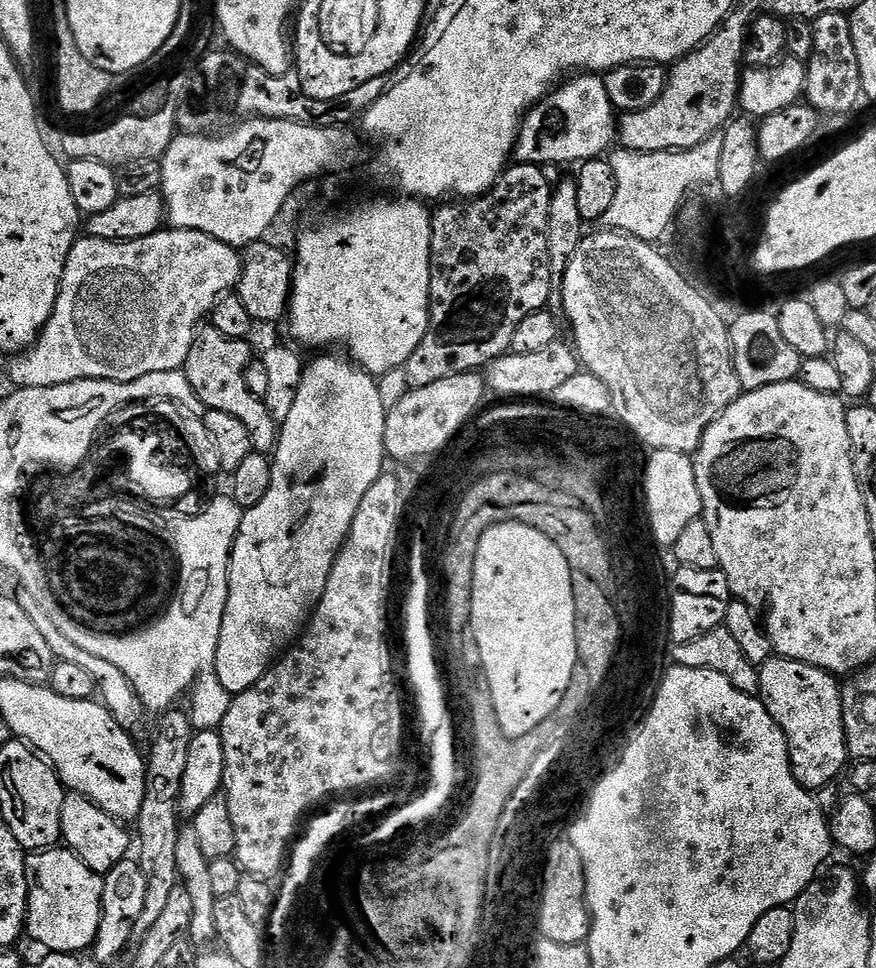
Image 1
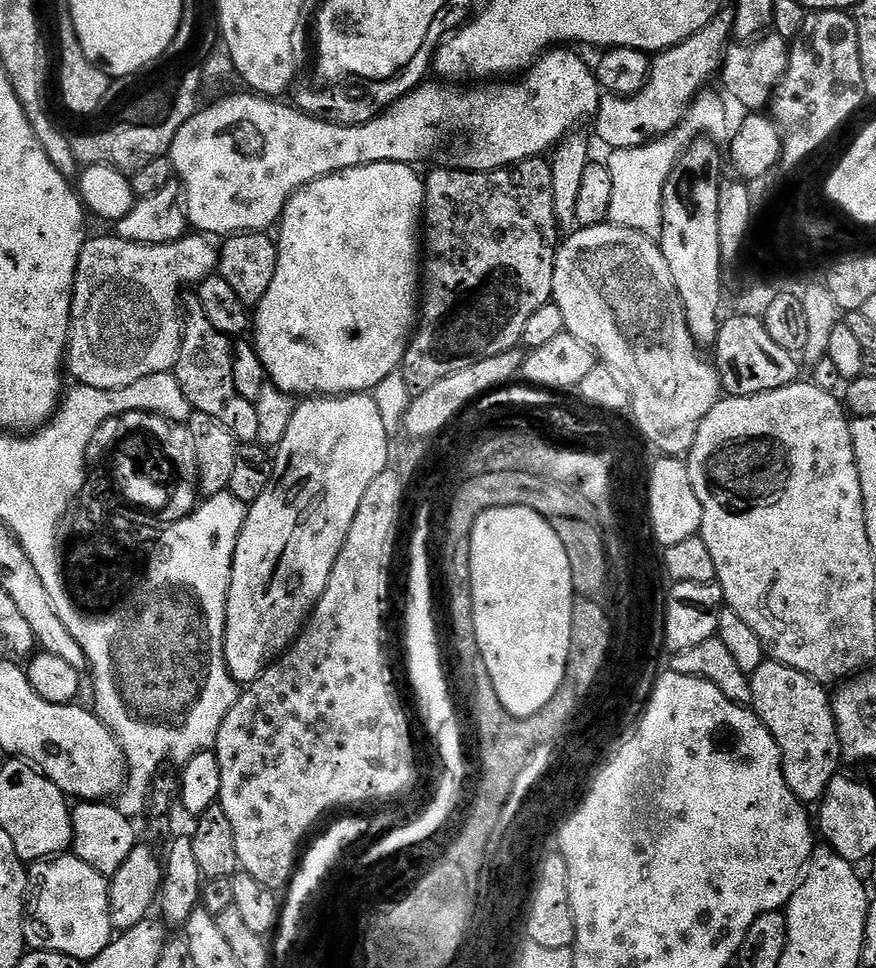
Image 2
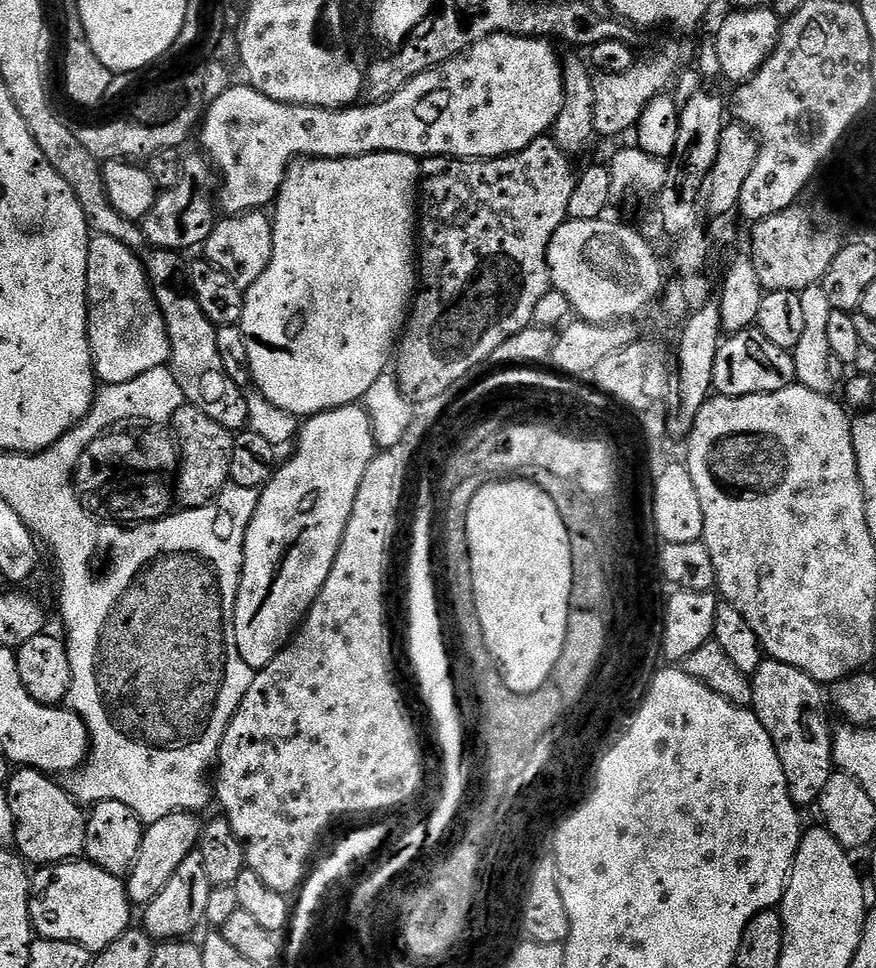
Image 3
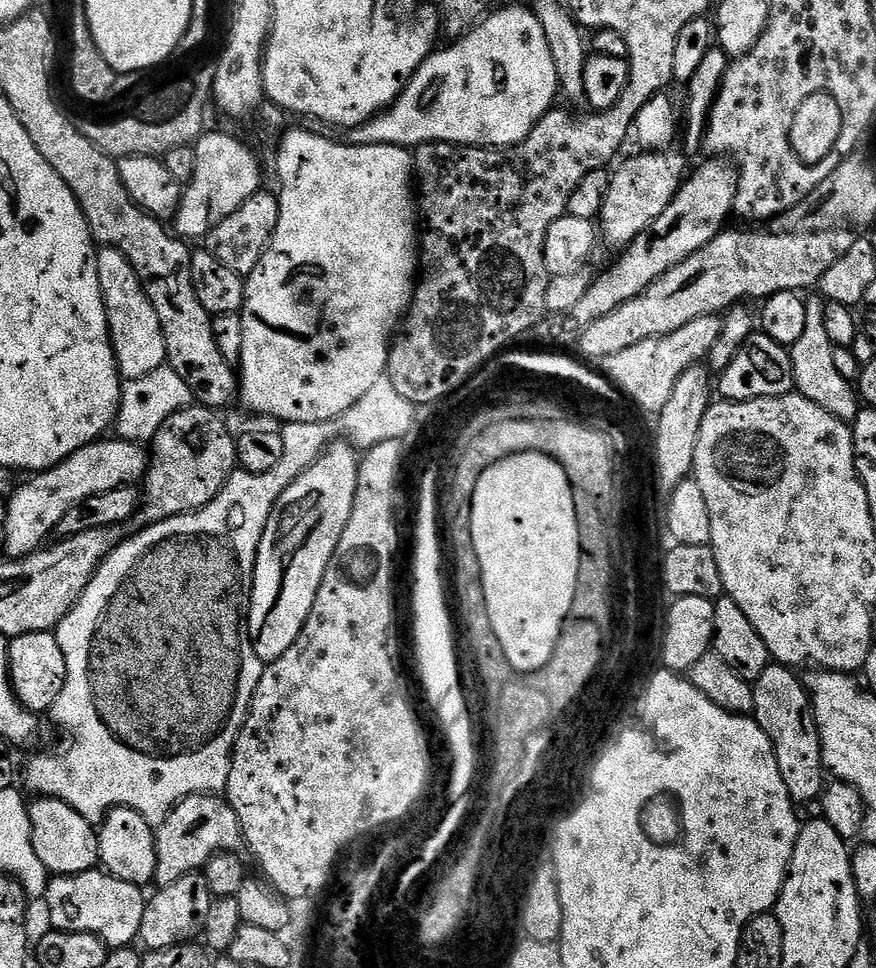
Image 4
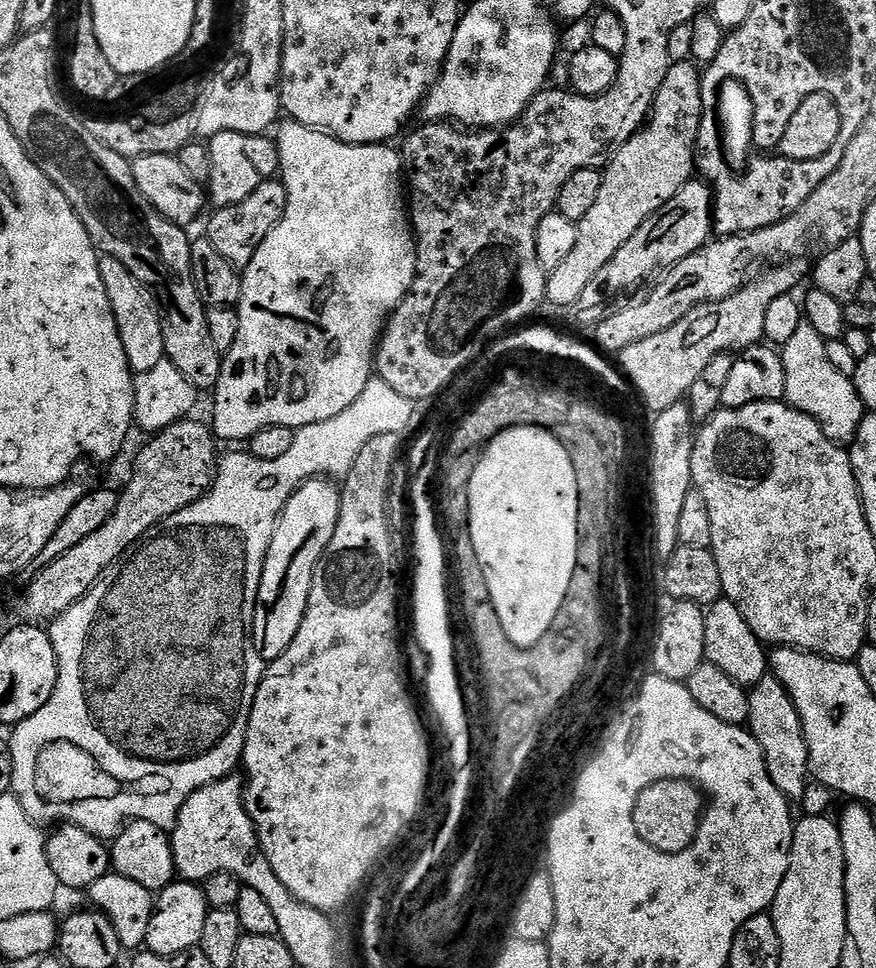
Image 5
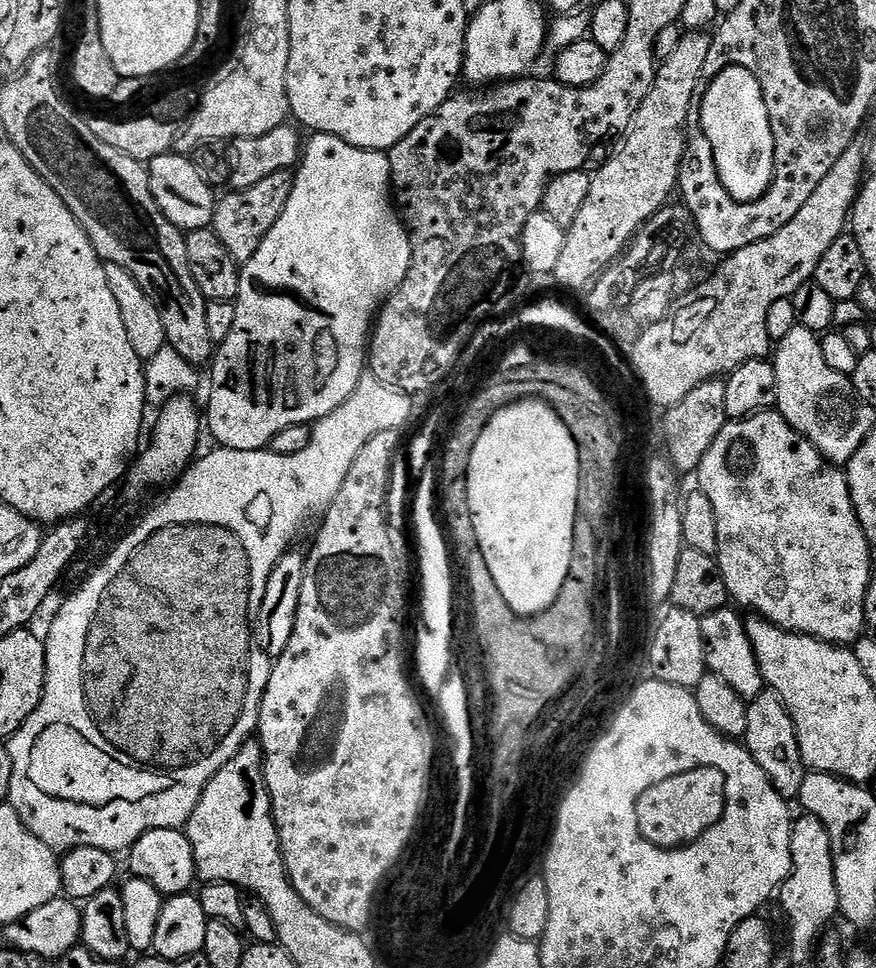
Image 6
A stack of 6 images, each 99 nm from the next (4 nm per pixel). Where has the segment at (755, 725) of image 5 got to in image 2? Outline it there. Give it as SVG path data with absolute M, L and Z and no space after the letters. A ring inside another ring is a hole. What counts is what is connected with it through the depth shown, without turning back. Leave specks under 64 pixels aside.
M765 659L751 673L752 699L754 711L764 725L771 730L776 744L780 747L780 757L784 759L784 777L790 790L801 802L819 801L824 796L830 782L842 767L839 730L836 728L835 714L832 712L832 697L829 689L817 680L797 668L791 668L779 660Z

